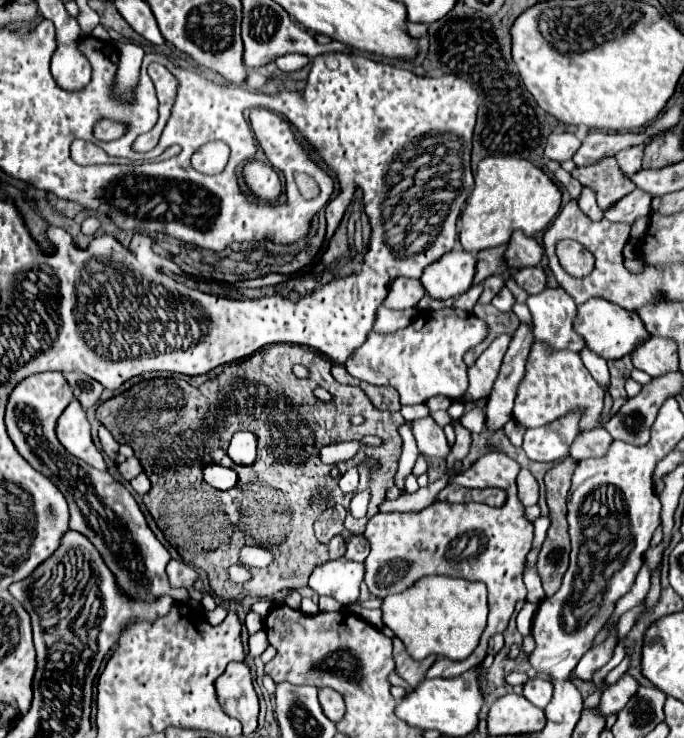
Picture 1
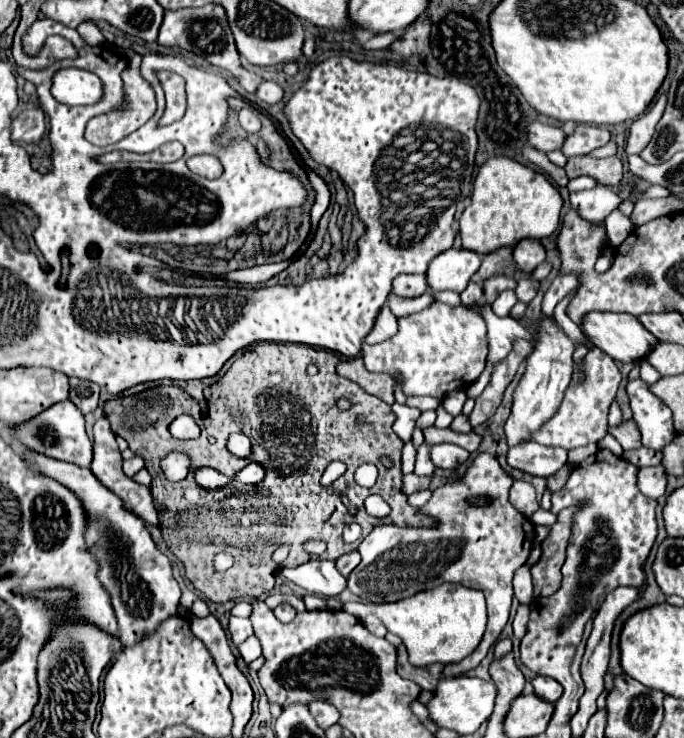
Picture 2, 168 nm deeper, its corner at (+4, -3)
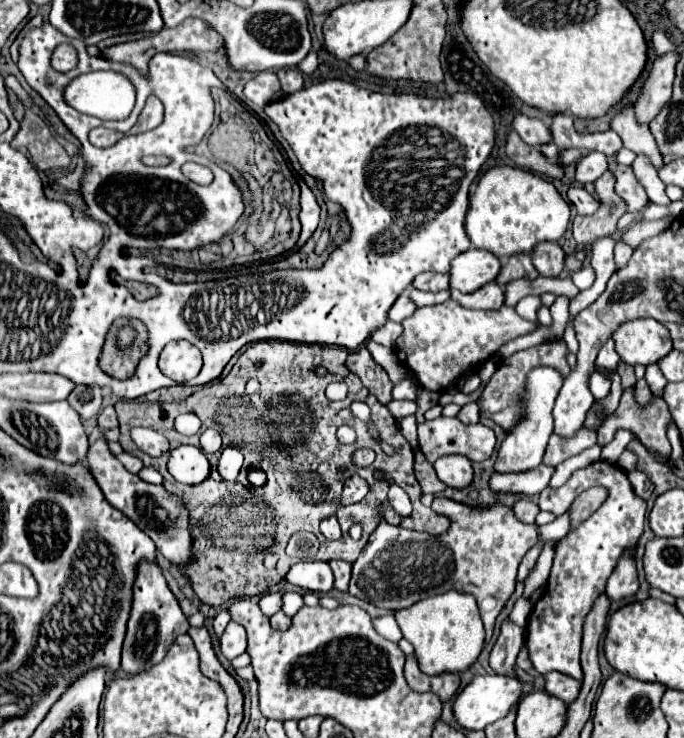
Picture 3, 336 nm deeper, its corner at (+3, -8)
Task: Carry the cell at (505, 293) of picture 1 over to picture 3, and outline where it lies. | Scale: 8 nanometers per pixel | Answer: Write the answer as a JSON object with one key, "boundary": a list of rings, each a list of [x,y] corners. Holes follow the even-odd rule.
{"boundary":[[[527,296],[527,298],[519,300],[519,304],[515,306],[515,310],[517,310],[519,316],[527,318],[529,322],[539,324],[539,320],[537,320],[537,310],[539,310],[541,306],[543,306],[543,304],[541,304],[541,298],[539,298],[539,296]]]}

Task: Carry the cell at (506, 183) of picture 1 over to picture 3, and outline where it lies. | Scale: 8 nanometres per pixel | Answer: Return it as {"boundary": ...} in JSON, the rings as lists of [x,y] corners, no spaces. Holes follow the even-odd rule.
{"boundary":[[[495,166],[481,176],[465,220],[471,244],[479,250],[493,252],[499,260],[513,254],[531,253],[539,242],[557,242],[567,226],[569,204],[557,188],[541,176],[513,166]]]}

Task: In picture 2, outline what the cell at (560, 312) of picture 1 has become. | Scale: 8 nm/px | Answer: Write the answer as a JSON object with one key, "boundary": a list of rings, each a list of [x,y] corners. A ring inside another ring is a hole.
{"boundary":[[[542,315],[542,325],[538,325],[538,341],[534,343],[534,351],[526,359],[524,375],[514,391],[512,413],[504,427],[508,445],[516,445],[524,439],[530,439],[530,433],[540,429],[540,425],[556,413],[564,397],[564,391],[572,379],[572,353],[574,353],[574,343],[564,333],[560,323],[554,317]]]}

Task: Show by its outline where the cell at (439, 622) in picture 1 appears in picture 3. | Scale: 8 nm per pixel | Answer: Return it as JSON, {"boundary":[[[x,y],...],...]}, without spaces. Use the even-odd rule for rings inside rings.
{"boundary":[[[445,592],[443,596],[433,596],[419,600],[415,606],[395,612],[403,638],[407,638],[419,660],[419,668],[425,674],[443,674],[443,672],[465,672],[471,668],[483,648],[485,628],[477,610],[475,598],[461,592]]]}

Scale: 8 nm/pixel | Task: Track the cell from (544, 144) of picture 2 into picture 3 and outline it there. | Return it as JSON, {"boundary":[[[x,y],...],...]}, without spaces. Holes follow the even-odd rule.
{"boundary":[[[515,114],[515,118],[513,118],[513,130],[529,146],[535,146],[535,148],[539,148],[541,144],[551,142],[551,130],[539,118],[529,118],[525,114]]]}

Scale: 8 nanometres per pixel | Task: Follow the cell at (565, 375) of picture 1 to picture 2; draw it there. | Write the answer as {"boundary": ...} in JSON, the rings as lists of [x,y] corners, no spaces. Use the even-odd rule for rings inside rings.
{"boundary":[[[592,349],[586,355],[586,361],[582,361],[582,373],[586,373],[586,381],[580,381],[578,385],[568,385],[566,397],[562,399],[562,405],[558,407],[558,413],[538,433],[534,433],[534,441],[542,445],[560,445],[564,449],[582,447],[588,443],[598,443],[606,431],[608,431],[608,409],[616,397],[616,389],[620,383],[620,371],[610,357],[600,351]]]}

